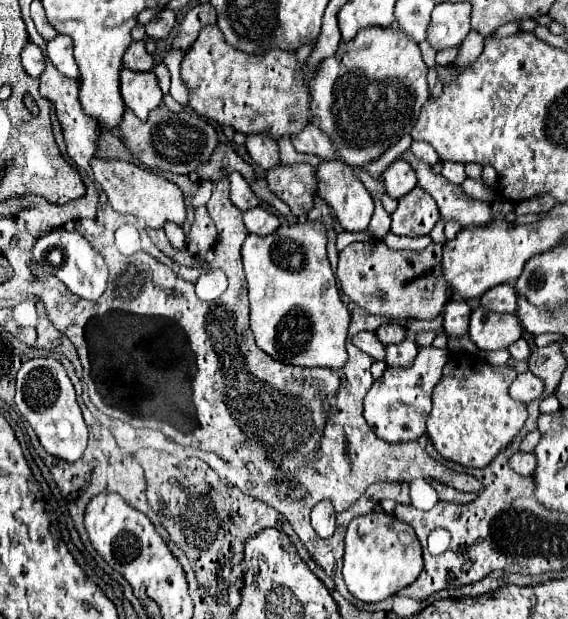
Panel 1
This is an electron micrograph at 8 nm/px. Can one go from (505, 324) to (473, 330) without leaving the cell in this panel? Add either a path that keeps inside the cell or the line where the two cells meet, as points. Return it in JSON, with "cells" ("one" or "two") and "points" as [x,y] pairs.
{"cells":"one","points":[[476,337]]}

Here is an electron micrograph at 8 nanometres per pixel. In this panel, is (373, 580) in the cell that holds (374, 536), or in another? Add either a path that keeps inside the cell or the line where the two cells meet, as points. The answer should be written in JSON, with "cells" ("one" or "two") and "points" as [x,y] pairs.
{"cells":"one","points":[[374,559]]}

